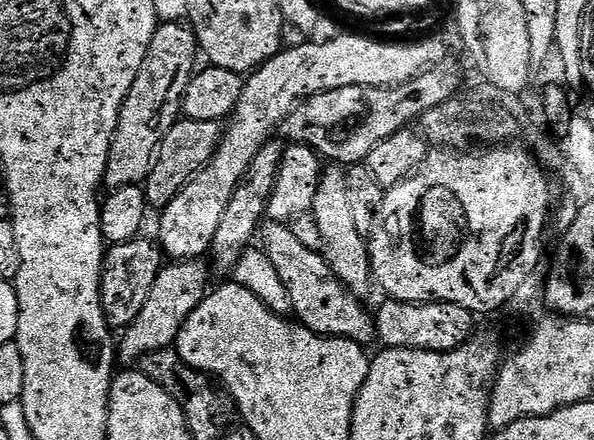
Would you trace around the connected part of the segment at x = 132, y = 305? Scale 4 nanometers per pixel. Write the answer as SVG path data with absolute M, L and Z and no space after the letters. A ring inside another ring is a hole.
M147 238L131 240L125 244L114 244L107 249L104 257L104 273L100 279L100 300L104 304L104 317L113 329L129 328L142 314L142 306L150 298L150 290L162 267L162 252ZM153 244L153 245L152 245Z

